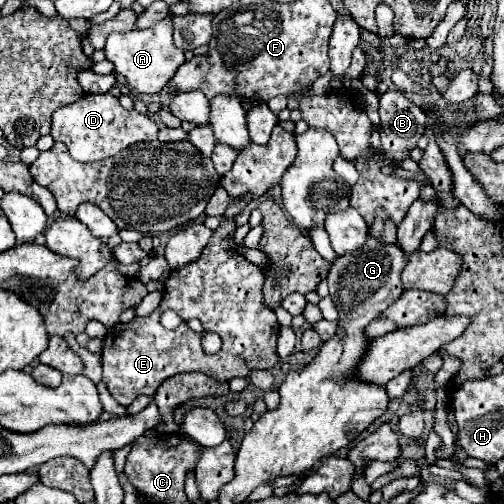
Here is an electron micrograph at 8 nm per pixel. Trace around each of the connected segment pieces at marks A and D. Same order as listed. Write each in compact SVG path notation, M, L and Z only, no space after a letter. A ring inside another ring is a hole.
M168 18L158 22L156 26L148 30L132 30L126 34L110 34L104 46L106 58L114 64L114 70L122 74L130 88L144 94L156 94L160 92L166 82L174 76L174 72L180 68L180 64L186 62L184 52L180 52L174 46L172 40L172 24Z
M86 94L80 100L58 108L52 114L52 130L54 140L60 140L68 146L70 156L78 162L96 162L106 160L120 150L124 150L130 144L144 142L144 140L156 140L158 126L154 120L150 120L146 114L140 114L136 110L122 108L120 100L112 94Z

